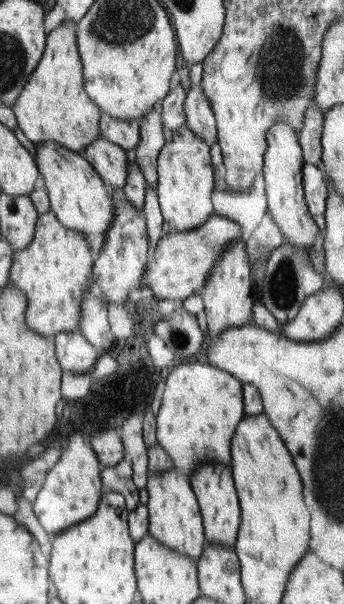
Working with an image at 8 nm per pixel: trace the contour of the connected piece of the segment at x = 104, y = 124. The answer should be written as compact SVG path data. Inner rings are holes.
M101 113L100 138L132 153L140 141L140 120L117 120Z

